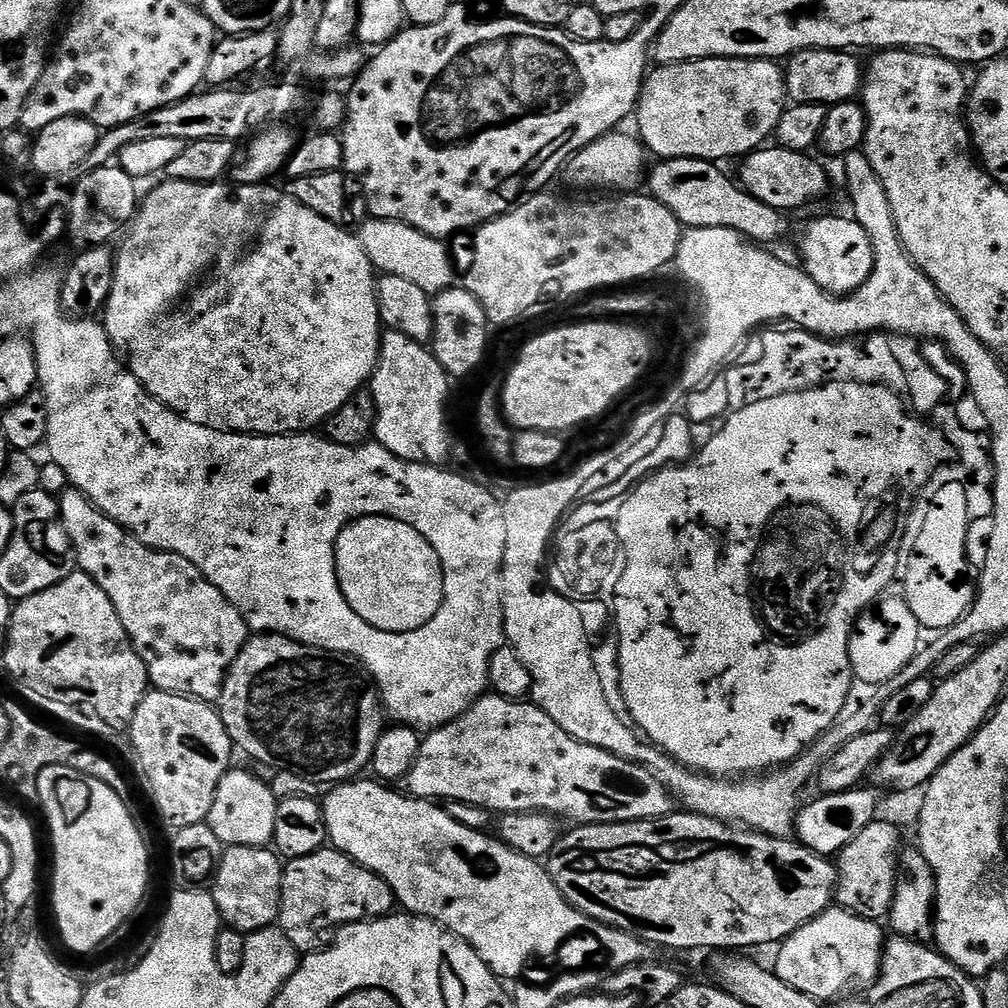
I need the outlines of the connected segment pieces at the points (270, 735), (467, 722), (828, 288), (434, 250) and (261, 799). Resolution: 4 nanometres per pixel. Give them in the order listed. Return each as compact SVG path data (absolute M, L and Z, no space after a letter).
M256 634L246 641L224 679L218 711L233 745L250 759L327 786L359 777L363 773L360 771L371 765L374 746L378 746L378 738L386 730L380 693L361 665L347 656L337 656L275 634Z
M485 694L475 700L456 720L433 728L421 739L418 758L402 781L407 795L418 800L457 800L486 809L493 814L506 812L549 812L552 816L581 824L625 824L635 820L657 820L674 811L674 798L640 764L624 760L613 752L575 740L550 714L524 700L507 700Z
M824 216L821 220L812 220L804 237L800 240L802 267L808 277L823 292L832 296L849 296L858 291L870 278L874 270L874 250L870 246L870 234L854 218L844 216Z
M368 218L361 226L358 239L377 273L406 278L409 282L414 282L414 286L426 290L429 294L445 292L447 288L453 287L452 256L448 253L447 243L444 240L435 240L422 230L397 220L375 218Z
M229 770L214 794L214 806L210 806L206 822L225 846L262 848L271 845L277 803L278 796L275 796L254 773Z

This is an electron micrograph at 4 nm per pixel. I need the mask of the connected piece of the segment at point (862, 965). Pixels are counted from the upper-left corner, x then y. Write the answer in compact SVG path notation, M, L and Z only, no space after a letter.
M830 906L821 916L780 941L775 949L776 976L782 978L786 986L794 986L794 990L821 1002L843 997L848 987L873 984L880 974L880 958L886 943L885 929L880 927L875 920L863 920L844 908Z

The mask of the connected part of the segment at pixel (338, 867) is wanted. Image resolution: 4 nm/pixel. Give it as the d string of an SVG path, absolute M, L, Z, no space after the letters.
M331 846L306 854L306 858L289 860L283 869L278 927L301 954L317 951L323 932L331 933L345 924L357 924L360 920L378 920L393 911L391 886L378 874L366 870Z

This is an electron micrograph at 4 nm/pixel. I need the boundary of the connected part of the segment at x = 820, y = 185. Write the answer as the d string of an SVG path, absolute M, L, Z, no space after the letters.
M765 146L743 157L738 175L738 183L745 192L749 192L758 202L766 202L766 206L776 208L781 214L792 214L795 208L804 208L812 204L828 188L828 172L816 160L811 160L808 152L795 152L779 146Z

